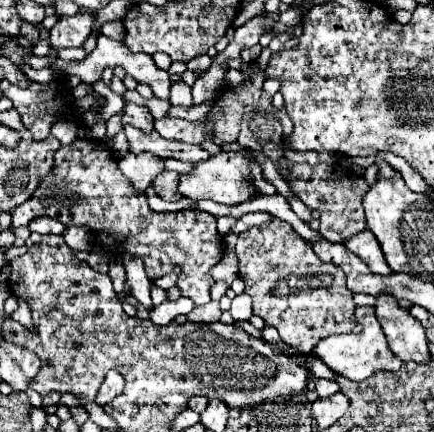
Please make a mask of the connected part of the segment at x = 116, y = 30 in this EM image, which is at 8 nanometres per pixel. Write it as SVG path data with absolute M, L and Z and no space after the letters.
M109 21L109 23L105 23L105 25L101 27L101 33L119 41L119 39L123 39L125 29L123 29L123 23L121 23L121 21Z

